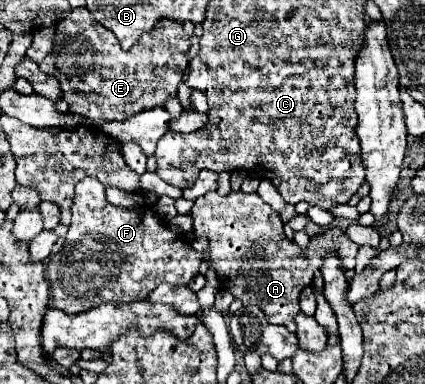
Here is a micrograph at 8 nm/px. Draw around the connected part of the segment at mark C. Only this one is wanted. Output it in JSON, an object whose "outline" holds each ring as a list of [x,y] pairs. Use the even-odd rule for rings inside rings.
{"outline":[[[329,35],[329,53],[313,53],[309,49],[299,49],[299,51],[293,51],[289,49],[287,53],[277,53],[277,63],[271,65],[271,67],[277,67],[277,73],[273,79],[267,79],[267,83],[209,83],[209,77],[203,79],[203,69],[197,69],[197,75],[193,73],[191,69],[191,81],[189,85],[193,89],[199,89],[199,91],[221,91],[223,95],[207,95],[207,101],[209,101],[209,123],[197,131],[197,133],[187,133],[187,135],[173,135],[173,133],[167,133],[159,143],[157,143],[157,151],[155,151],[155,159],[157,159],[157,175],[169,183],[169,185],[175,185],[179,189],[185,189],[185,187],[191,187],[197,173],[201,169],[211,169],[211,171],[235,171],[235,169],[245,169],[249,173],[257,173],[259,179],[269,179],[277,189],[279,193],[283,195],[283,199],[287,203],[299,203],[299,201],[307,201],[309,205],[317,205],[325,211],[329,211],[333,205],[339,205],[339,203],[347,203],[351,199],[351,195],[359,189],[359,185],[365,181],[365,171],[363,171],[363,163],[361,163],[361,151],[359,151],[359,139],[355,135],[355,109],[353,109],[353,103],[355,103],[355,85],[353,85],[353,59],[341,59],[341,47],[337,47],[335,55],[333,55],[333,47],[331,47],[331,35]]]}

